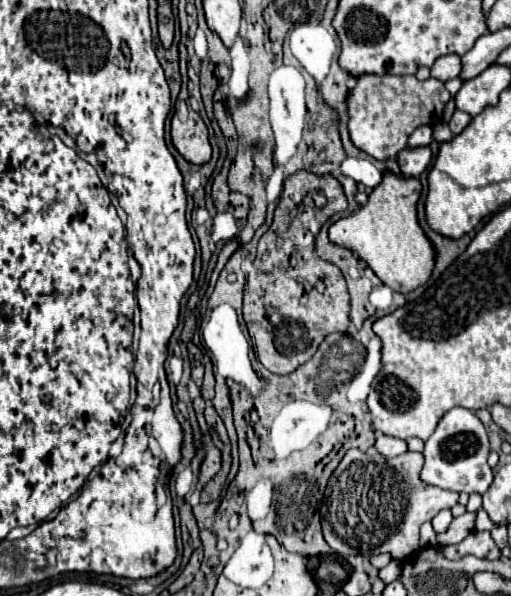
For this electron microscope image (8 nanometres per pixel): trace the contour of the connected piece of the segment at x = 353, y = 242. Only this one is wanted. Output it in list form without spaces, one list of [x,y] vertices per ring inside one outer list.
[[[385,172],[383,182],[369,194],[367,206],[361,206],[355,214],[341,218],[329,228],[331,242],[353,250],[367,266],[387,284],[393,292],[409,294],[423,286],[435,268],[435,246],[425,236],[419,218],[417,202],[421,196],[421,182],[417,178],[399,178]]]

